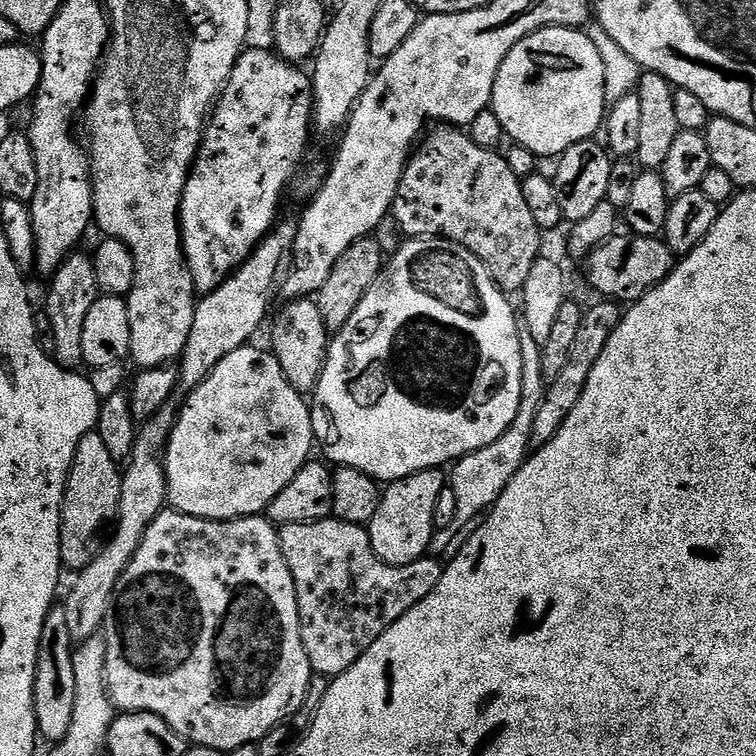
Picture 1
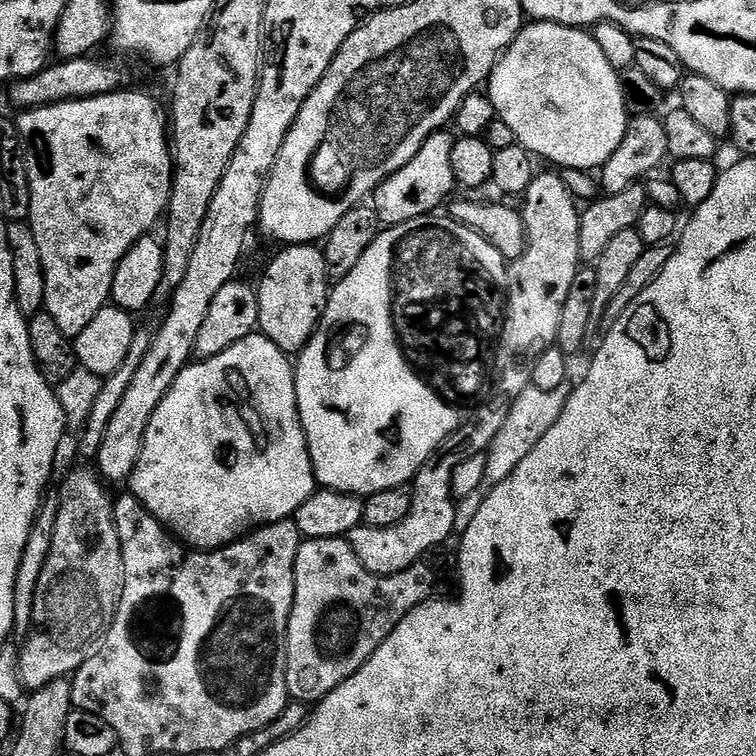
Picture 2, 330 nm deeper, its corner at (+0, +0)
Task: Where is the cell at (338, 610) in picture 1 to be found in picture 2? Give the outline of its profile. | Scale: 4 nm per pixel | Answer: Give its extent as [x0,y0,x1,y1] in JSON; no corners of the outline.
[286,539,440,706]

